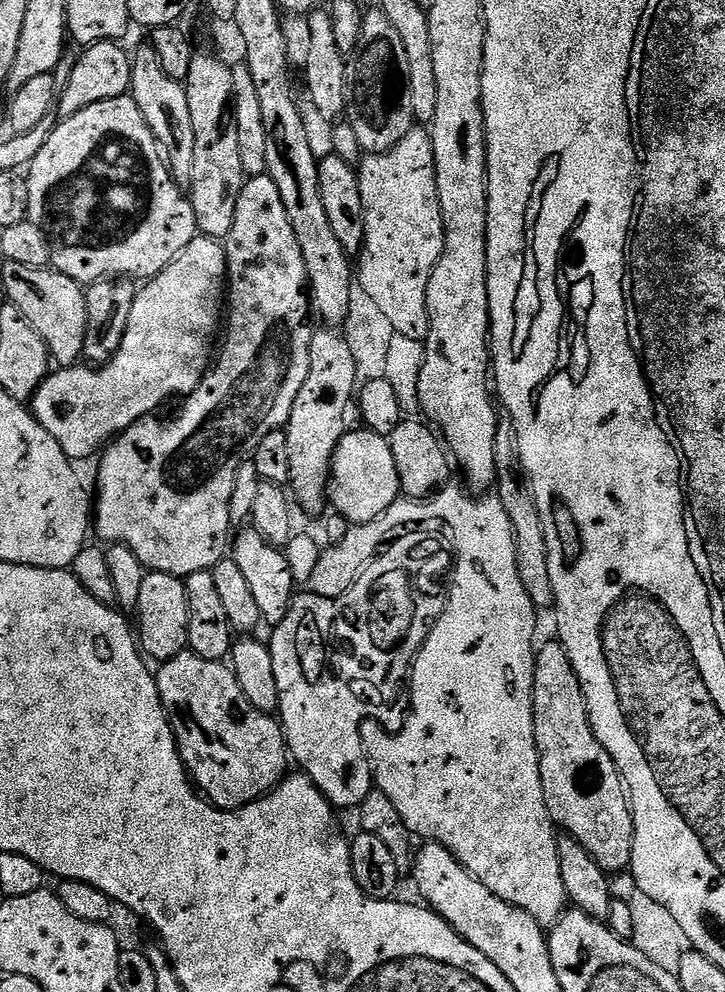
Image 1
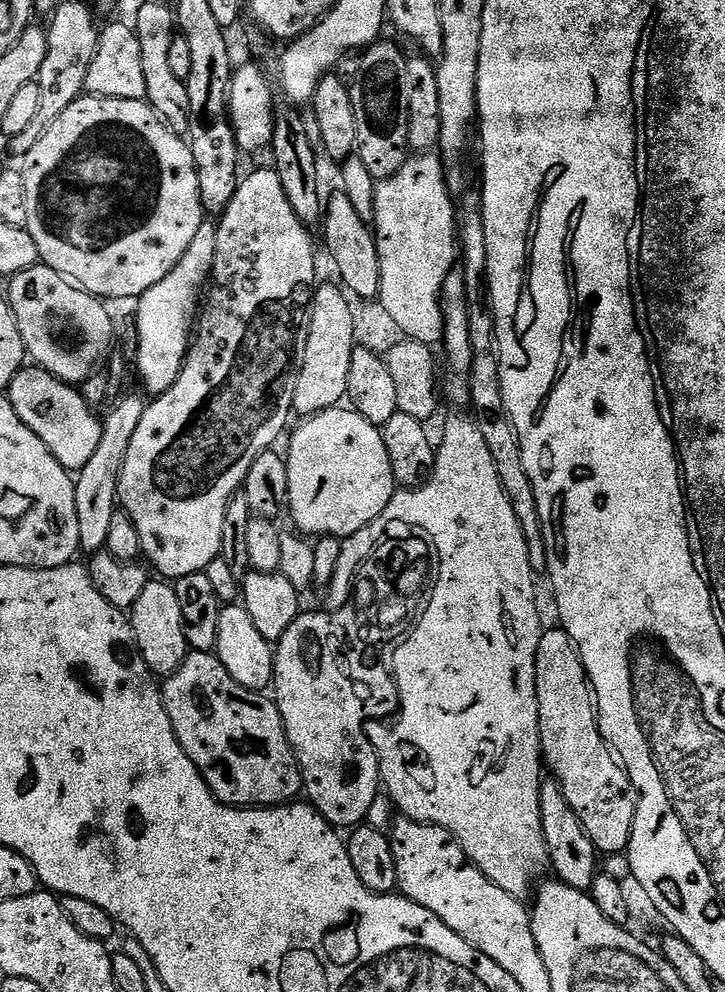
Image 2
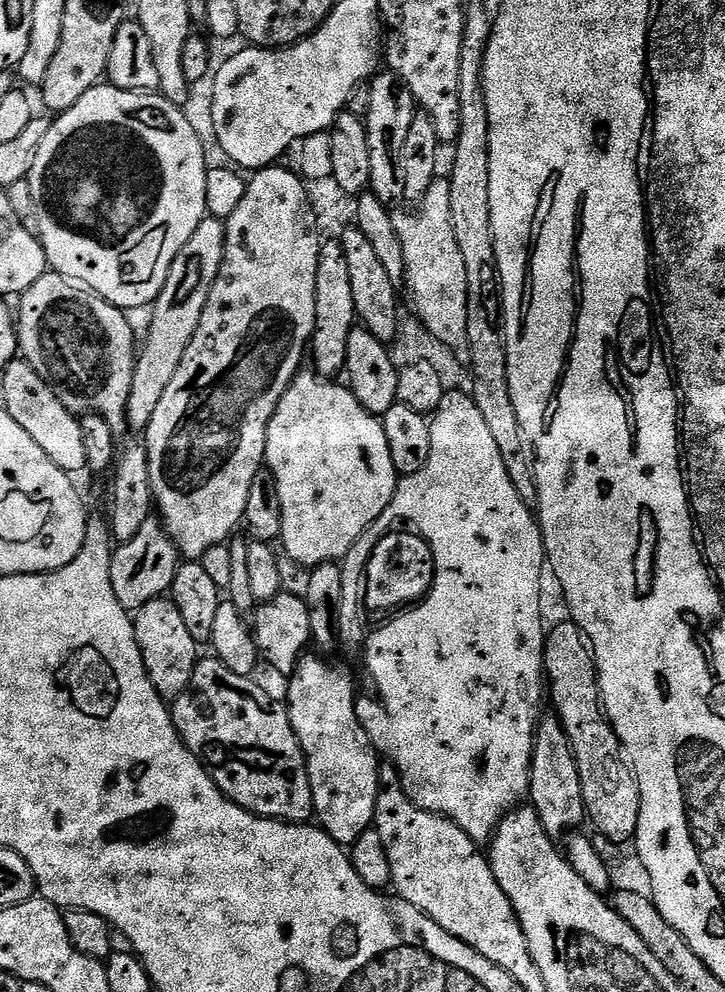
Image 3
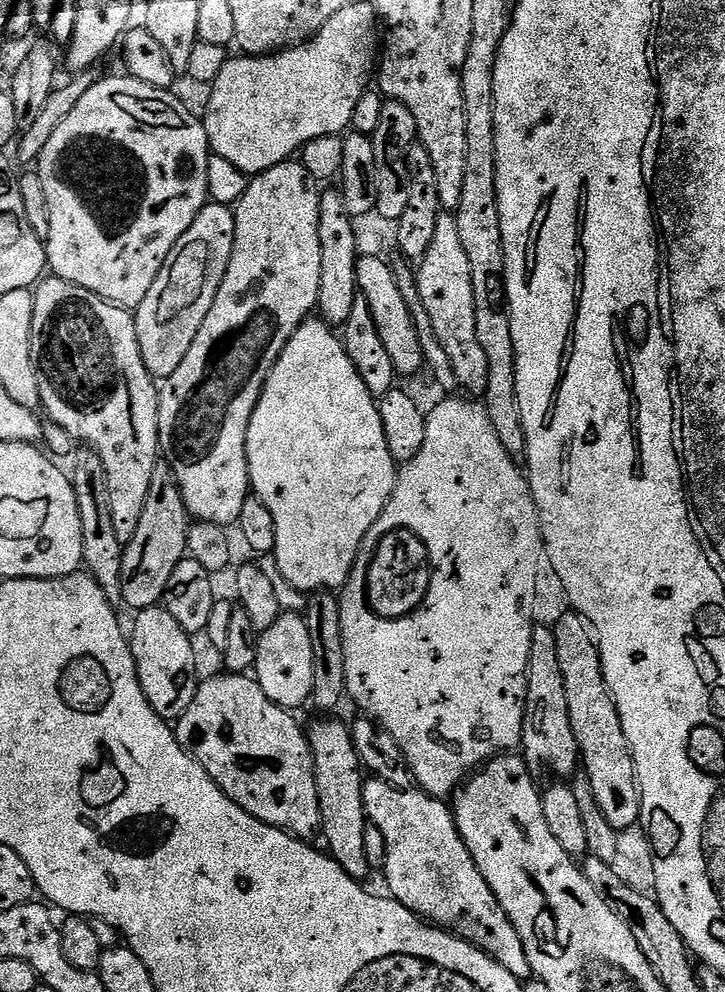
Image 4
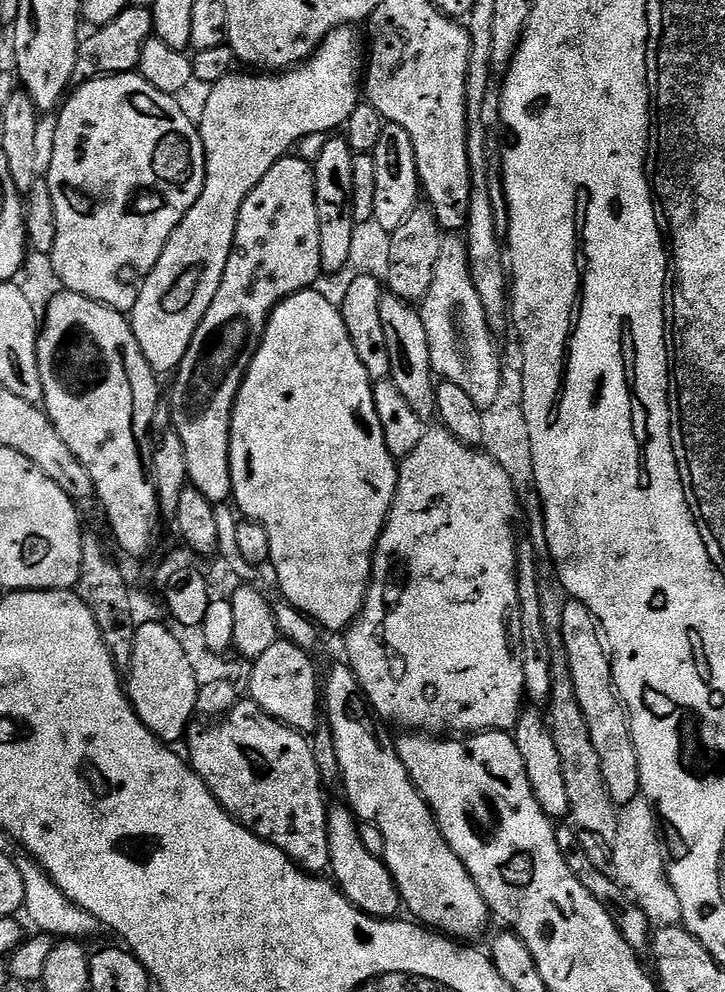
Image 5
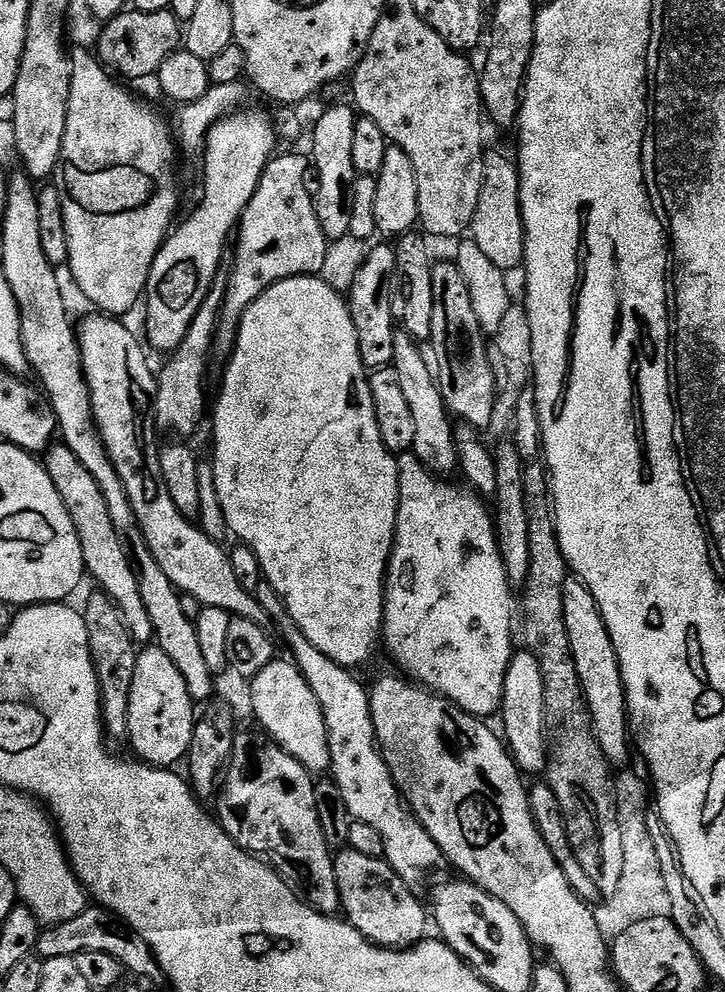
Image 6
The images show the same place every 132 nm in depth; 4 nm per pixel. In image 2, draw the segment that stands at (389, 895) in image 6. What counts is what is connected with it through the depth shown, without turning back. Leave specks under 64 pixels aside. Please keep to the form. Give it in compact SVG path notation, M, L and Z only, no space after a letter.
M356 606L336 611L301 611L300 617L274 648L274 699L282 714L286 738L300 763L304 779L303 795L307 803L337 830L352 830L363 825L376 804L376 791L379 793L382 788L380 763L374 746L364 732L364 725L370 720L395 717L400 707L400 688L389 661L386 656L384 660L383 652L376 648L376 632L372 628L364 628L363 614L353 607Z

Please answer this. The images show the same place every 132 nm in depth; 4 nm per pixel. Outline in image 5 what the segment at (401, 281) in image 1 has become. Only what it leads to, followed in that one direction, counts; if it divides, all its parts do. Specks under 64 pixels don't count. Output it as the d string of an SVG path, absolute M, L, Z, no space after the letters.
M448 238L441 243L438 266L434 266L434 282L419 305L422 326L426 326L426 342L430 342L433 373L441 381L462 386L480 412L489 410L498 399L502 385L502 352L496 349L494 333L486 322L486 310L478 299L478 290L470 278L468 245L463 239Z

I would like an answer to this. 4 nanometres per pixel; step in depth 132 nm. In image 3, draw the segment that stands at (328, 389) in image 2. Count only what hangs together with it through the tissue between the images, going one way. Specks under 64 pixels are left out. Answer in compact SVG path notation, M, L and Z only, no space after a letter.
M328 238L321 243L320 257L318 258L318 274L314 278L314 298L316 299L316 329L312 331L312 338L310 341L310 360L313 360L315 371L325 378L335 377L335 372L338 374L344 372L344 363L346 362L346 342L350 342L350 334L353 328L357 327L358 321L356 319L356 307L354 306L354 290L350 286L350 266L346 263L346 254L342 250L339 239Z

